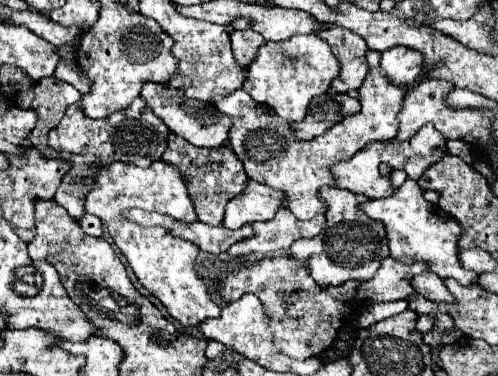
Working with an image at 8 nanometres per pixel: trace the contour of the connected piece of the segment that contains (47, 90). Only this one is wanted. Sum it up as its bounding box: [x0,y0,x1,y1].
[29,76,81,156]

